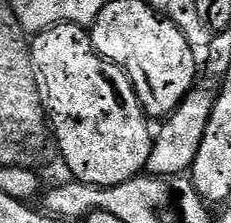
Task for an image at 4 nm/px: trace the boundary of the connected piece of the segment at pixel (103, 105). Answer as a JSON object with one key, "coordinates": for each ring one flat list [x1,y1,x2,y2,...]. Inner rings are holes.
{"coordinates":[[54,23,49,29,38,32,30,40,30,45,35,80,43,92,43,106,47,108,58,154,59,151,63,154,63,163,71,170,70,178,94,187,112,187,144,174,153,142,149,116,143,111,128,75,116,63,102,59,95,52,88,28,72,23]]}

